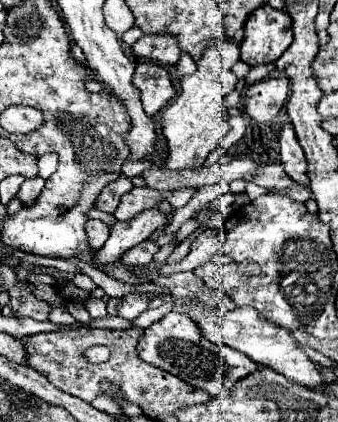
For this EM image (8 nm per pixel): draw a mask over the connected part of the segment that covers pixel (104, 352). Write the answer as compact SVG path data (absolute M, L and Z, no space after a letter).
M90 347L90 349L86 351L86 357L88 357L92 363L102 363L102 361L106 361L106 359L110 357L110 351L108 351L108 347Z

